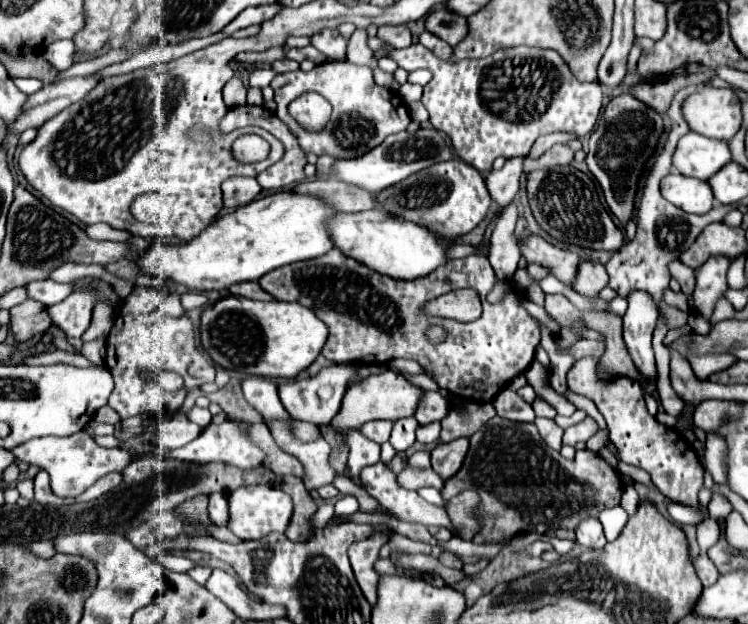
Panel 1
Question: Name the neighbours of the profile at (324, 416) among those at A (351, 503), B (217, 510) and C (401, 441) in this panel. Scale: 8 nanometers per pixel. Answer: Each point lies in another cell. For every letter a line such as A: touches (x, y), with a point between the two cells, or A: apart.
A: apart
B: apart
C: apart

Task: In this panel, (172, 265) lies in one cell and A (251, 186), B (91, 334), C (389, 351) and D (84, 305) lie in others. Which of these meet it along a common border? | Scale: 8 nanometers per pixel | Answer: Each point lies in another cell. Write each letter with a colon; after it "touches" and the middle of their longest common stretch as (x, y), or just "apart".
A: touches (240, 205)
B: apart
C: touches (295, 262)
D: apart

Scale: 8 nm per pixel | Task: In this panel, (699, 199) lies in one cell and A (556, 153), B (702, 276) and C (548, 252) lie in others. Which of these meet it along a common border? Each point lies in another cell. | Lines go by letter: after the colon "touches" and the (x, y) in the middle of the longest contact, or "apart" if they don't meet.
A: apart
B: apart
C: apart

